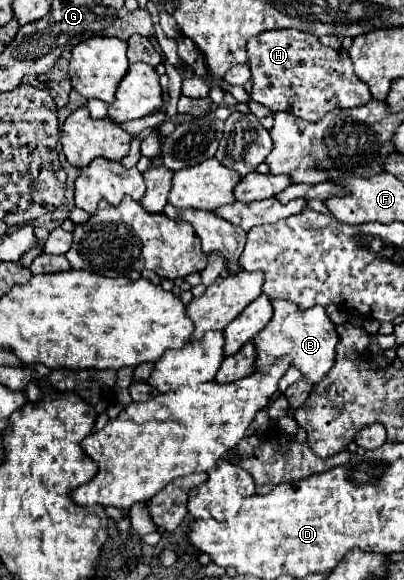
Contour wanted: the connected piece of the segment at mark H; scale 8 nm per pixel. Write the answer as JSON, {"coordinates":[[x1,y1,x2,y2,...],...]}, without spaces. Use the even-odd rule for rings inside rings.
{"coordinates":[[270,30,254,36,246,50,254,80,250,98,272,112,282,110,296,118,316,122,332,108,354,108,372,98,368,86,354,74,350,56,344,50,322,46,312,34,300,30]]}

